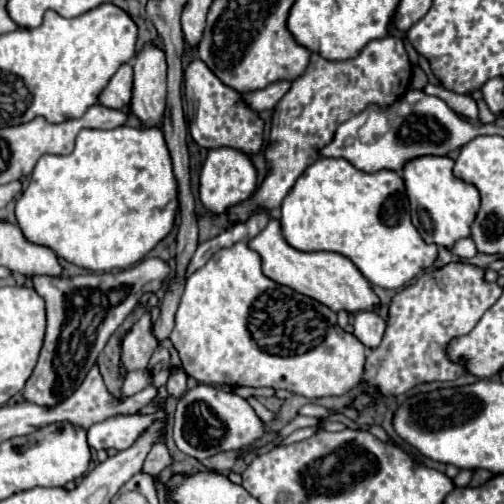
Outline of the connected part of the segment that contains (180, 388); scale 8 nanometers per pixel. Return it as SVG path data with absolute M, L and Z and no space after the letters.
M180 369L172 371L172 375L166 383L166 391L168 391L170 397L176 397L176 399L186 393L186 375L184 375L184 371L180 371Z

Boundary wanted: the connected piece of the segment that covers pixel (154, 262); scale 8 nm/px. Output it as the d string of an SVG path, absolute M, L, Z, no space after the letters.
M144 259L144 261L140 261L134 267L124 269L124 271L100 273L100 275L90 273L90 275L74 277L74 279L72 277L44 277L44 275L38 277L38 275L34 275L32 277L34 289L46 301L48 329L46 329L46 339L44 339L44 347L40 351L38 363L36 363L30 379L26 381L26 385L22 389L24 401L36 403L40 407L54 407L62 399L68 399L82 385L82 379L86 377L86 373L90 371L90 367L98 359L106 341L120 327L124 317L136 307L140 297L148 291L156 293L168 277L170 277L170 267L162 259Z

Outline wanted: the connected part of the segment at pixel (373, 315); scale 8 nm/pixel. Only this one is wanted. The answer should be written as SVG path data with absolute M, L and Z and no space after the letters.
M360 311L354 319L354 335L368 347L374 349L384 337L386 321L376 311Z

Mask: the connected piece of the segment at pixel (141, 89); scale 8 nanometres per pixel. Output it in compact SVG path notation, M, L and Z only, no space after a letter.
M146 43L134 57L132 113L144 127L162 123L166 107L166 55L154 43Z

